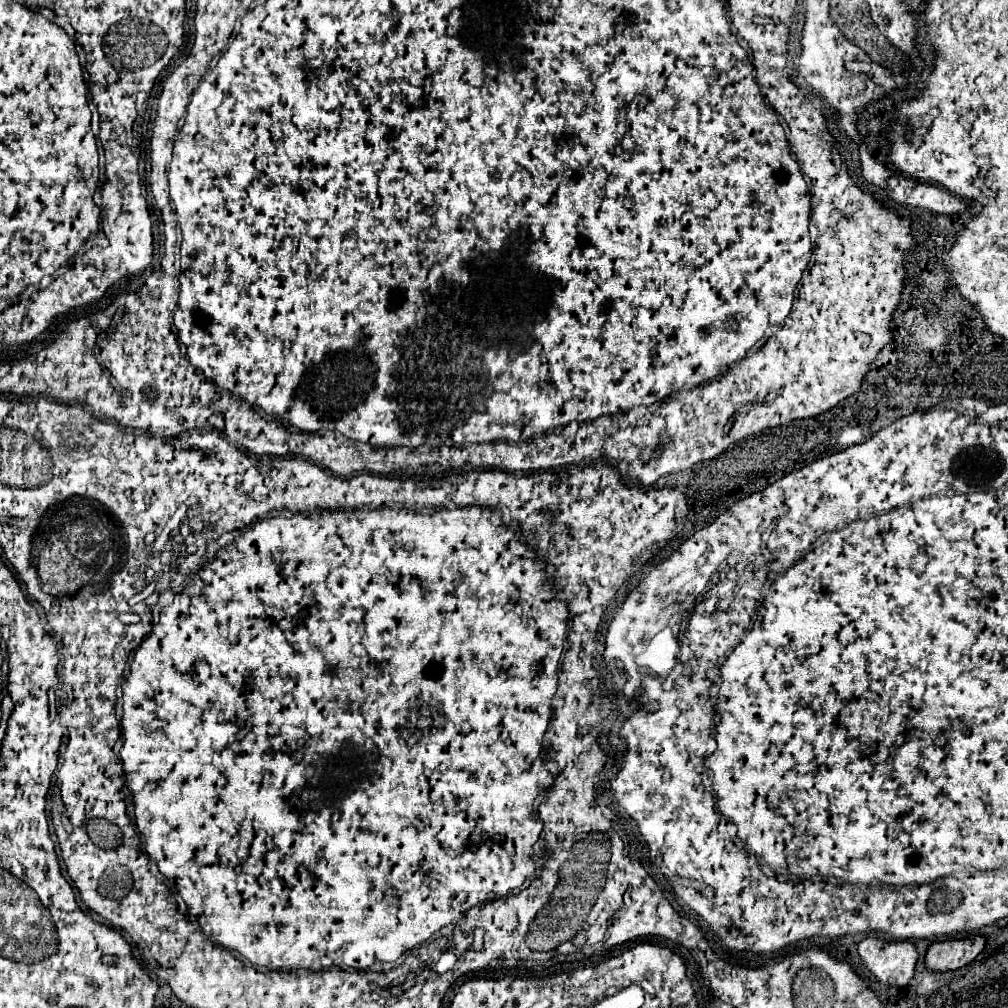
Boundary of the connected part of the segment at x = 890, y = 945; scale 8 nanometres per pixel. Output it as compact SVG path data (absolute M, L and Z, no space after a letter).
M873 936L861 940L859 956L881 984L899 988L905 988L909 984L913 978L915 962L919 958L917 948L911 940L885 942Z

